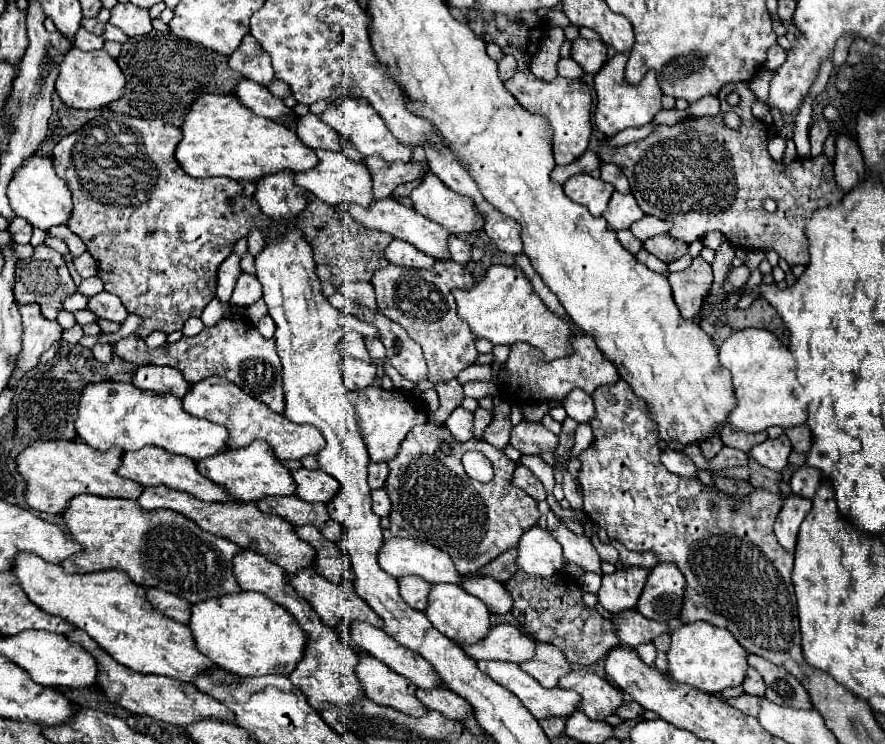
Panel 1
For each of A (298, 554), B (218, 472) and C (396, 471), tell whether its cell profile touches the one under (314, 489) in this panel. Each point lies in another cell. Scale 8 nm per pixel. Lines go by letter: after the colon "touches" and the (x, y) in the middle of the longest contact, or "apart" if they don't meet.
A: apart
B: touches (294, 481)
C: apart

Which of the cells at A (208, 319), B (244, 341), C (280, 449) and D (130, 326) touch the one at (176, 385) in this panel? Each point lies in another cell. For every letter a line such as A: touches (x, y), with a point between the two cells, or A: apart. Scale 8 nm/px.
A: apart
B: touches (168, 366)
C: touches (187, 392)
D: apart

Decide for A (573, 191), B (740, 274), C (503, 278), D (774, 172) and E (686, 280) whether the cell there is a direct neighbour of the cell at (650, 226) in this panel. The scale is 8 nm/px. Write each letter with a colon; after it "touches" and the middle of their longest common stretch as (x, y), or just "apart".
A: apart
B: apart
C: apart
D: touches (663, 219)
E: apart

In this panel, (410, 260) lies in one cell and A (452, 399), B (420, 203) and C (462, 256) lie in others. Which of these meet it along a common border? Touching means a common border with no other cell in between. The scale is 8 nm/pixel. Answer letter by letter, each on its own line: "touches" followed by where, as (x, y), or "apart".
A: apart
B: apart
C: apart

